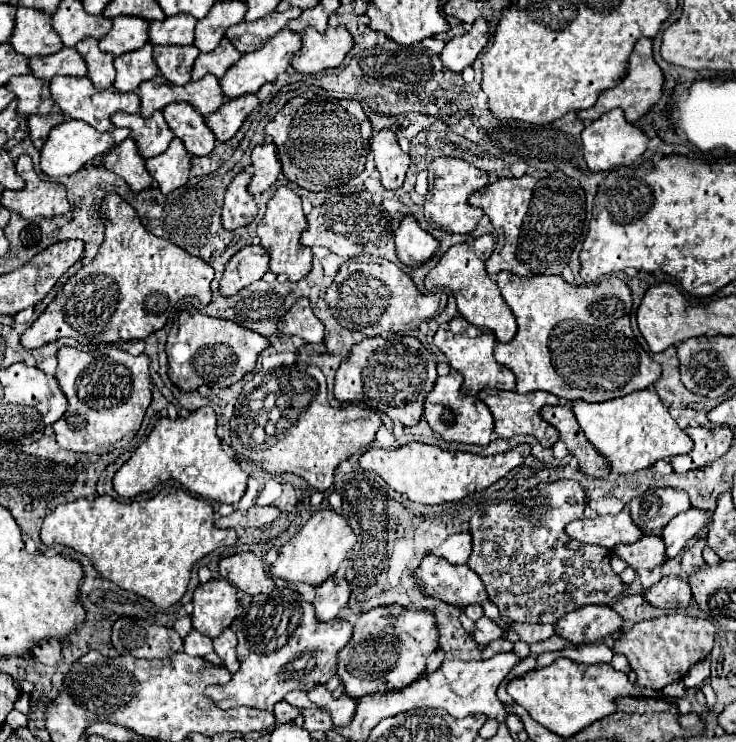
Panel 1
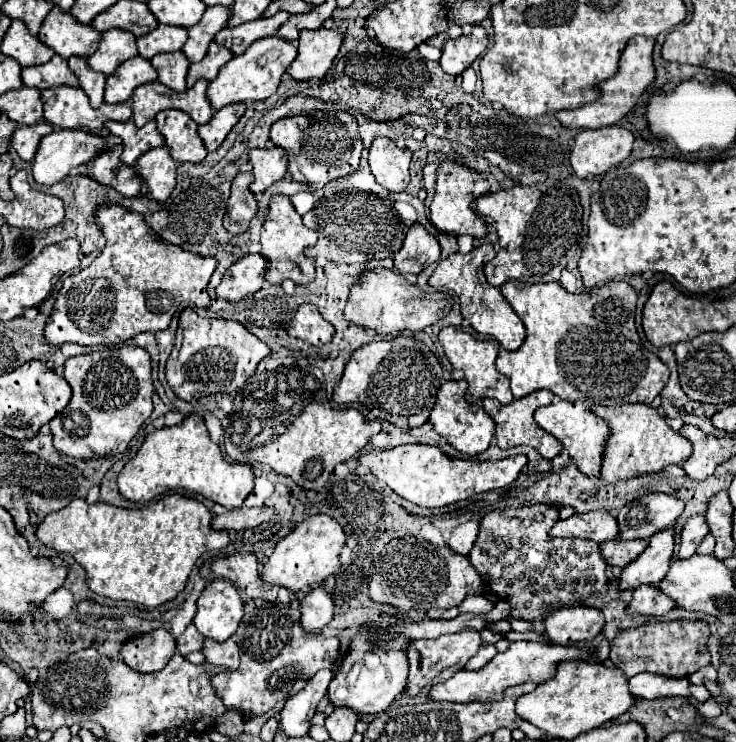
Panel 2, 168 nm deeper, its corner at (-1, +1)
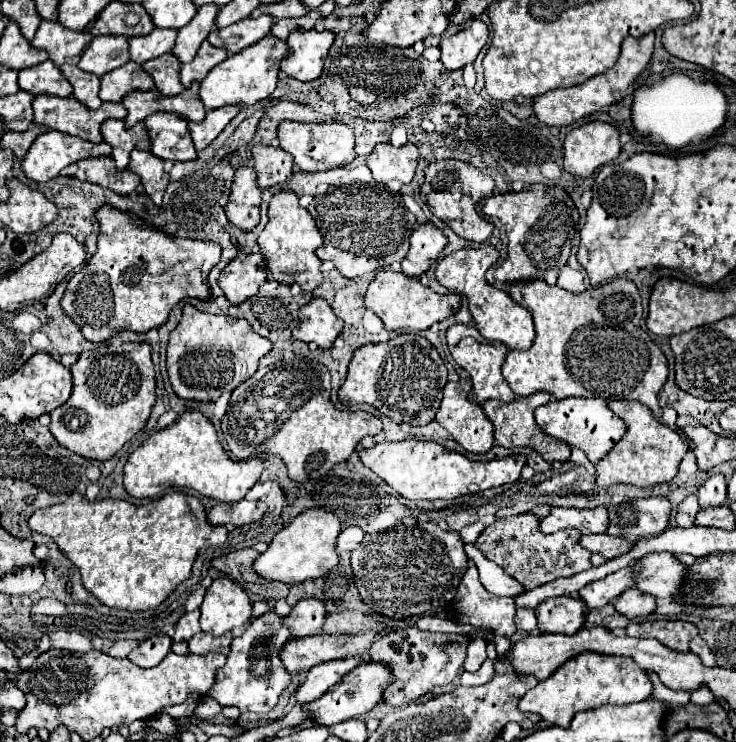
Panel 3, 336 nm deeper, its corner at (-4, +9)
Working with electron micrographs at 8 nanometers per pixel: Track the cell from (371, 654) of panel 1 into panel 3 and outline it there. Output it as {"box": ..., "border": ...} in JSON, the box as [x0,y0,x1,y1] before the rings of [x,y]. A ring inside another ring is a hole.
{"box":[303,662,391,726],"border":[[[361,662],[355,670],[351,670],[349,674],[345,674],[341,678],[341,682],[337,682],[335,686],[331,686],[331,690],[327,690],[327,694],[323,694],[319,700],[303,704],[303,710],[311,712],[309,718],[313,722],[317,722],[319,726],[335,726],[339,722],[345,722],[349,718],[357,718],[361,714],[367,714],[369,710],[373,710],[375,704],[381,702],[383,698],[383,690],[389,686],[391,682],[391,672],[387,670],[385,664],[377,664],[377,662]]]}

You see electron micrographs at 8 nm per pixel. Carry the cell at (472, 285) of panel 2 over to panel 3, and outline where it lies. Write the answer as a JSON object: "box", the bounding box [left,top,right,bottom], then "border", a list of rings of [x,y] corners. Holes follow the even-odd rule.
{"box":[435,246,535,350],"border":[[[493,246],[463,248],[463,250],[457,250],[457,252],[441,258],[435,268],[435,276],[437,276],[439,284],[445,286],[449,292],[467,296],[471,316],[483,338],[503,342],[509,350],[529,350],[529,346],[535,340],[535,328],[533,328],[533,318],[531,318],[529,310],[521,308],[517,302],[513,302],[513,298],[507,292],[501,292],[501,290],[489,286],[485,280],[487,268],[491,264],[495,264],[497,258],[499,258],[499,252]]]}

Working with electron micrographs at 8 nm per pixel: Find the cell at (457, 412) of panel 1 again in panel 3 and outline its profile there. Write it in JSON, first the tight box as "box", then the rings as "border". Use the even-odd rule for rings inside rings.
{"box":[435,380,493,454],"border":[[[459,380],[459,382],[447,382],[443,388],[443,400],[441,408],[437,410],[435,420],[459,442],[467,452],[473,454],[485,454],[493,446],[493,424],[485,416],[483,408],[479,404],[469,402],[469,390],[471,390],[471,380]]]}

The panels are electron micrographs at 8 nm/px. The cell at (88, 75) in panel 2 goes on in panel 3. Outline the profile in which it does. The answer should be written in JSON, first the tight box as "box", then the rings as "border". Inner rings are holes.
{"box":[61,64,101,110],"border":[[[65,64],[61,68],[61,74],[71,82],[75,100],[85,104],[89,110],[97,110],[101,106],[99,78],[95,74],[83,74],[83,70],[79,70],[77,66],[71,66],[71,64]]]}

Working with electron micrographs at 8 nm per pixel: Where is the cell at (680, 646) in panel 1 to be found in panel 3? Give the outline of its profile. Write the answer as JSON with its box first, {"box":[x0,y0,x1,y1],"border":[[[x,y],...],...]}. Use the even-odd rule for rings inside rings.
{"box":[627,622,697,652],"border":[[[631,622],[627,626],[627,636],[637,638],[655,638],[661,644],[665,644],[671,650],[677,652],[689,652],[689,642],[697,636],[697,626],[691,622]]]}

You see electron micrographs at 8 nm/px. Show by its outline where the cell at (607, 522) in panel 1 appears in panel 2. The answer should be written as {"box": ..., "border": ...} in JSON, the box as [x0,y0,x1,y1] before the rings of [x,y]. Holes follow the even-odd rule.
{"box":[550,510,620,544],"border":[[[596,510],[586,514],[574,514],[566,520],[556,522],[550,534],[586,538],[602,544],[602,542],[620,538],[620,528],[616,526],[616,518],[608,510]]]}

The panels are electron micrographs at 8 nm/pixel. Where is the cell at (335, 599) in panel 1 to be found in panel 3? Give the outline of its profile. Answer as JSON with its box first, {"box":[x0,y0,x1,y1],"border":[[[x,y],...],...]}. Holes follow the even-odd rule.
{"box":[285,598,325,638],"border":[[[317,598],[299,600],[289,616],[285,616],[287,628],[293,638],[307,638],[321,632],[325,622],[325,604]]]}

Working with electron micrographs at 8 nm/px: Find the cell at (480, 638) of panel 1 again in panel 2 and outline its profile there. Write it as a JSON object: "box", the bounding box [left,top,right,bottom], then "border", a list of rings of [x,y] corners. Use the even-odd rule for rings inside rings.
{"box":[406,630,482,696],"border":[[[460,630],[456,634],[446,634],[434,640],[412,640],[408,646],[408,660],[410,660],[410,674],[408,674],[408,686],[406,692],[410,696],[416,696],[424,686],[428,686],[444,668],[448,666],[464,666],[476,650],[482,646],[482,634],[478,630]]]}

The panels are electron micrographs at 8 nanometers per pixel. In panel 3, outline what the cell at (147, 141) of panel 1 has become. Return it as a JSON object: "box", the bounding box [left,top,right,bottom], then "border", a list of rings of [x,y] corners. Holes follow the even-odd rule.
{"box":[101,120,149,170],"border":[[[107,120],[101,126],[101,134],[103,134],[103,142],[111,144],[111,148],[113,148],[111,158],[115,160],[115,166],[119,170],[127,168],[129,154],[133,148],[139,148],[139,150],[149,148],[149,138],[145,134],[143,122],[135,124],[133,128],[125,128],[125,124],[121,120]]]}

